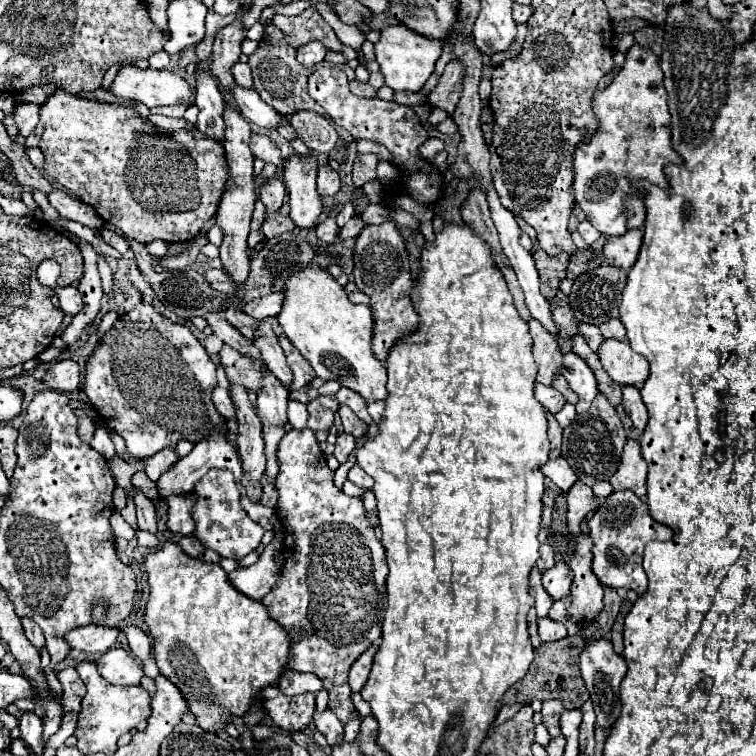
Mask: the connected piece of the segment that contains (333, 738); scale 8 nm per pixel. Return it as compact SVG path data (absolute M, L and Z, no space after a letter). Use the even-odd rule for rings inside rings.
M326 709L324 713L314 713L314 725L326 737L326 741L328 741L330 747L338 745L336 741L342 739L342 735L344 735L342 723L336 719L336 715L330 709Z

